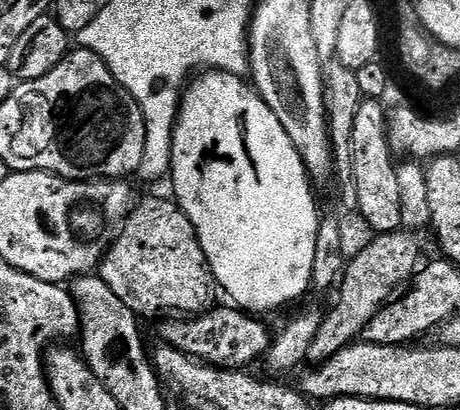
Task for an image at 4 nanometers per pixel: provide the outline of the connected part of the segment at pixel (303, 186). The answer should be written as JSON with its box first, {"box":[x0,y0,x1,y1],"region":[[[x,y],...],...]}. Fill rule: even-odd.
{"box":[171,70,319,314],"region":[[[216,70],[206,71],[197,81],[186,87],[181,106],[177,114],[177,124],[173,128],[173,145],[171,146],[171,181],[173,180],[173,192],[176,203],[187,214],[187,218],[195,226],[199,242],[203,246],[203,254],[209,263],[209,270],[213,274],[214,281],[230,296],[232,303],[243,312],[250,314],[265,314],[261,312],[273,312],[284,304],[293,304],[305,291],[310,291],[313,279],[311,278],[311,266],[315,263],[315,238],[317,237],[317,225],[319,223],[319,211],[313,201],[314,185],[305,171],[305,163],[299,158],[291,138],[287,138],[287,130],[279,126],[279,118],[267,106],[267,102],[257,93],[252,83],[246,82],[242,77],[232,76],[229,72]]]}

